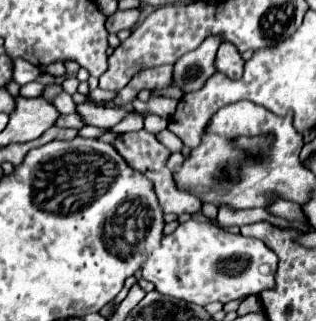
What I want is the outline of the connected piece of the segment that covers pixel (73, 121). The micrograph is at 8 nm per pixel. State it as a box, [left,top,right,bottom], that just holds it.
[55,113,85,130]

